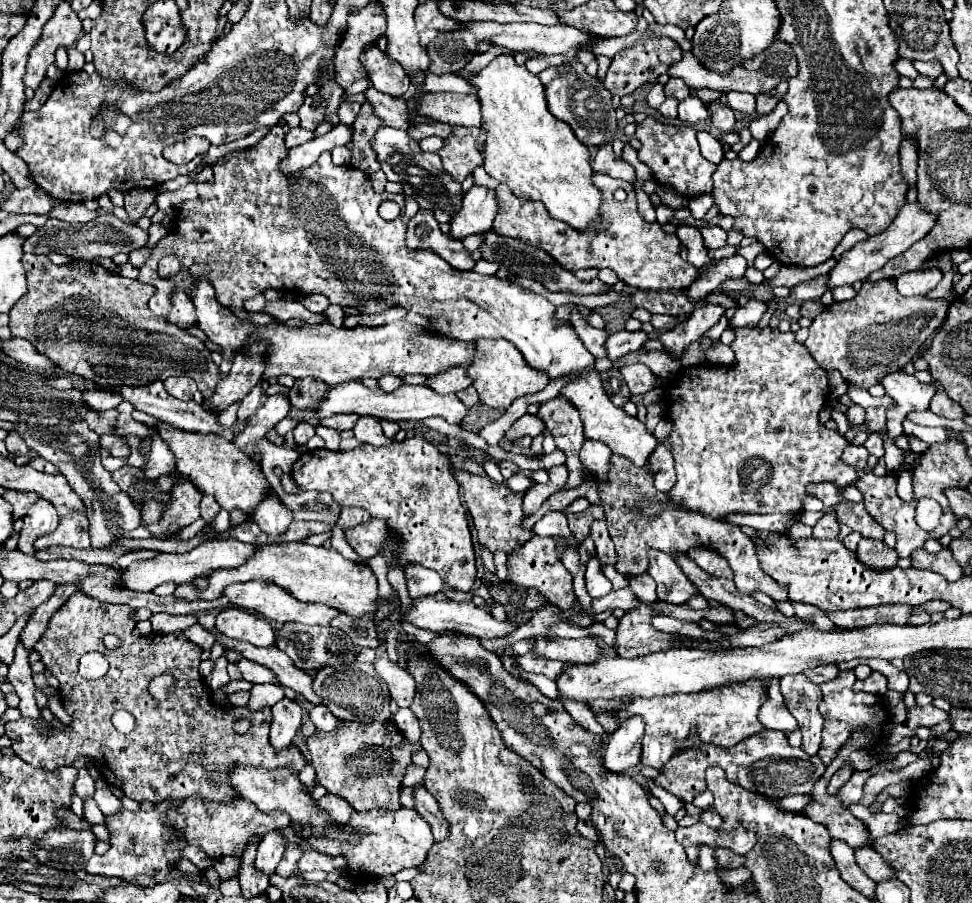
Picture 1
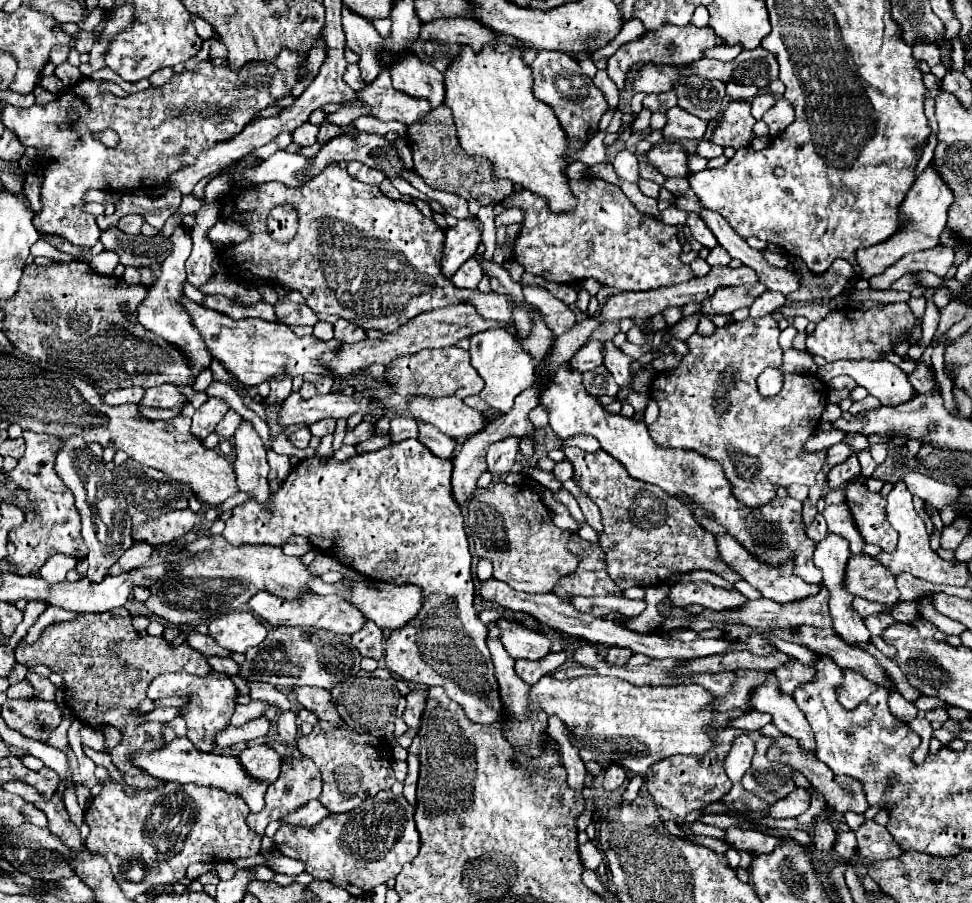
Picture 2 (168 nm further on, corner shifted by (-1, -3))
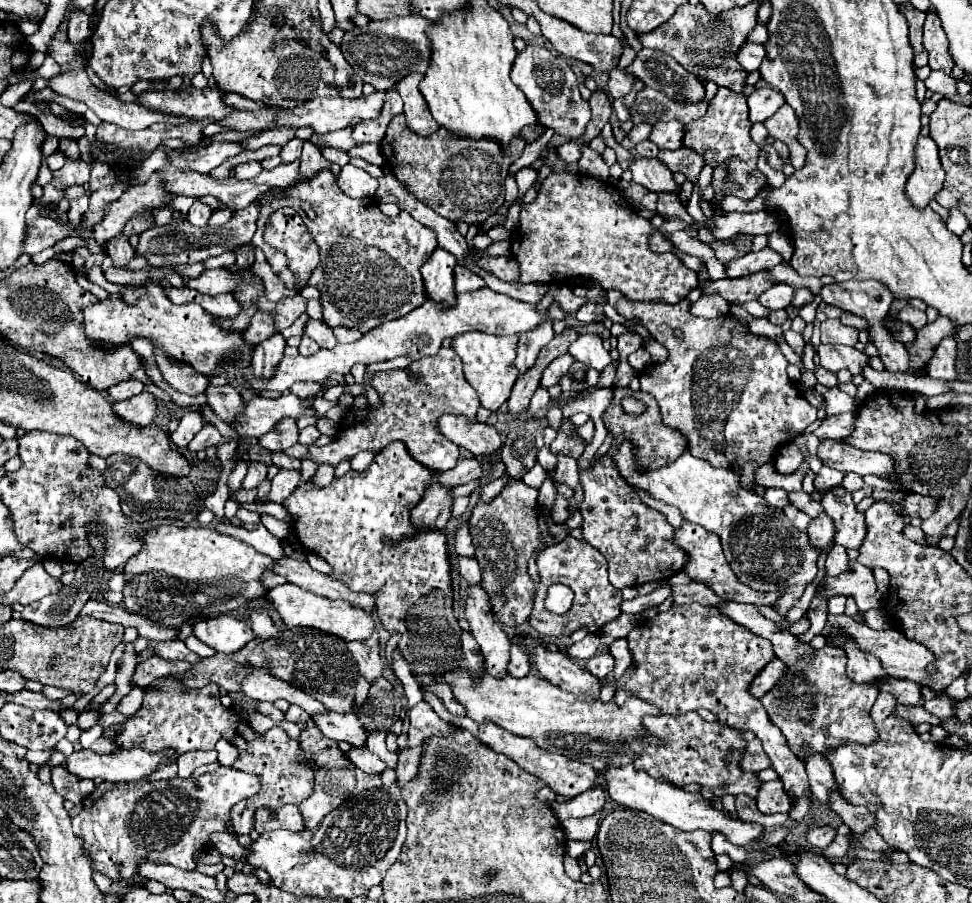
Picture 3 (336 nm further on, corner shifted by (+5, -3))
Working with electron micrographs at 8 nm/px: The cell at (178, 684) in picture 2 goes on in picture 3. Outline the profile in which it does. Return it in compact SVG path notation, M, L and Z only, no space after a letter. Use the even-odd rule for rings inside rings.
M166 681L162 689L146 691L144 703L140 711L124 721L120 735L116 735L118 747L140 747L150 753L158 753L164 749L172 749L176 755L194 749L214 749L218 739L226 739L232 743L240 757L234 761L234 769L246 771L250 775L260 777L260 789L254 797L242 799L230 811L230 829L236 835L250 833L254 827L254 811L258 807L282 807L282 805L298 805L312 793L314 773L306 763L298 763L298 741L290 739L282 727L272 727L266 733L254 733L246 719L242 719L234 709L226 709L220 703L218 685L210 683L200 689L184 691L178 681ZM212 685L212 687L210 687ZM272 749L282 749L272 759Z

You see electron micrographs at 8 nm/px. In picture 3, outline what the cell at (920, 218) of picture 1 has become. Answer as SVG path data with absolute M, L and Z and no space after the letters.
M918 137L914 165L914 173L906 183L906 195L916 207L928 207L944 183L944 169L940 165L938 147L930 137Z

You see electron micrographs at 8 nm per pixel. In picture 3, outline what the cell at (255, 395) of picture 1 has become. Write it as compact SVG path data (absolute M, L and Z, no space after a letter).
M208 425L208 427L202 427L202 431L198 431L194 435L194 439L188 443L188 451L190 453L198 453L202 449L208 449L208 447L216 447L218 443L222 441L222 435L220 431L214 427L214 425Z

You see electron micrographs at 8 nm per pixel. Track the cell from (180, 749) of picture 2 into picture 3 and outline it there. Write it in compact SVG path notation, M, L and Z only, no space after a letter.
M80 749L80 751L74 751L70 757L64 759L62 767L78 777L78 779L96 779L96 777L104 777L106 781L110 783L118 783L118 781L142 781L144 777L148 777L150 773L154 773L160 765L166 765L166 763L174 763L176 761L176 755L174 751L164 751L164 755L158 755L158 753L148 753L144 749L118 749L118 753L114 755L98 755L90 749Z

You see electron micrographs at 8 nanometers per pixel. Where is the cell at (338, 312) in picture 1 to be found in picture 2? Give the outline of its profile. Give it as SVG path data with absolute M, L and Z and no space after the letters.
M320 321L314 325L314 337L322 339L322 341L328 341L334 337L334 331L332 331L332 323L326 323L326 321Z

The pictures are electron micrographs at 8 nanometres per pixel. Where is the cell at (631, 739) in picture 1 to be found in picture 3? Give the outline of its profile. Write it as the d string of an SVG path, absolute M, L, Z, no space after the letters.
M598 785L596 789L584 791L582 795L574 797L574 799L570 799L566 803L554 803L552 811L560 821L564 821L564 819L570 819L570 817L594 815L594 813L604 809L604 803L606 803L606 793Z

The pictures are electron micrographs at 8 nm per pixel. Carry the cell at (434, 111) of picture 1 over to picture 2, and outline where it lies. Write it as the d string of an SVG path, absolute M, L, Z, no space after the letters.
M382 71L358 95L360 95L360 105L374 107L370 115L384 121L394 119L404 123L406 127L412 127L412 123L420 123L432 111L428 99L416 99L416 97L404 95L402 91L396 91L392 87L388 71Z

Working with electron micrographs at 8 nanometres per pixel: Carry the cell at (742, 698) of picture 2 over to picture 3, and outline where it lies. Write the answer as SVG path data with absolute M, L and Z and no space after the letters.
M674 603L666 613L658 613L646 623L636 625L626 639L632 653L632 665L636 667L636 671L630 677L630 681L626 681L624 687L616 691L614 703L622 705L628 697L640 697L640 699L648 699L648 703L654 703L666 715L682 715L704 707L712 711L720 723L726 723L728 727L740 731L752 731L762 741L764 753L770 757L772 769L780 775L784 787L792 791L796 797L804 793L804 789L808 787L808 779L802 761L792 755L784 735L774 723L770 723L762 703L748 693L752 679L762 671L762 667L766 667L766 663L774 659L774 651L768 639L762 639L752 631L746 631L746 627L738 627L738 623L734 623L728 615L724 615L716 607L704 607L700 603L690 603L690 605Z

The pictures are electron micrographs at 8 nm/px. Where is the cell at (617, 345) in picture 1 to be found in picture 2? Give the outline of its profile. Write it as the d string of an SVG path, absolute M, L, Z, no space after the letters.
M590 339L572 357L572 369L584 373L584 371L590 371L590 369L596 369L598 365L602 365L602 359L604 359L604 343L596 341L596 339Z

